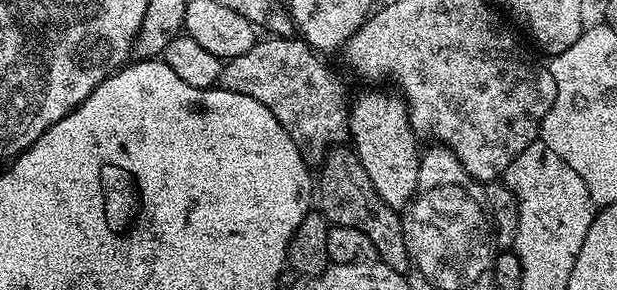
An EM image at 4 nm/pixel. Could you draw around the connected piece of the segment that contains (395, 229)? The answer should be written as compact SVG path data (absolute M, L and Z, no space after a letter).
M339 145L325 152L322 161L322 172L316 175L316 207L326 222L365 233L372 240L372 245L376 245L378 262L399 273L409 272L412 264L404 245L402 216L395 208L388 206L380 193L376 193L357 155L349 146Z

